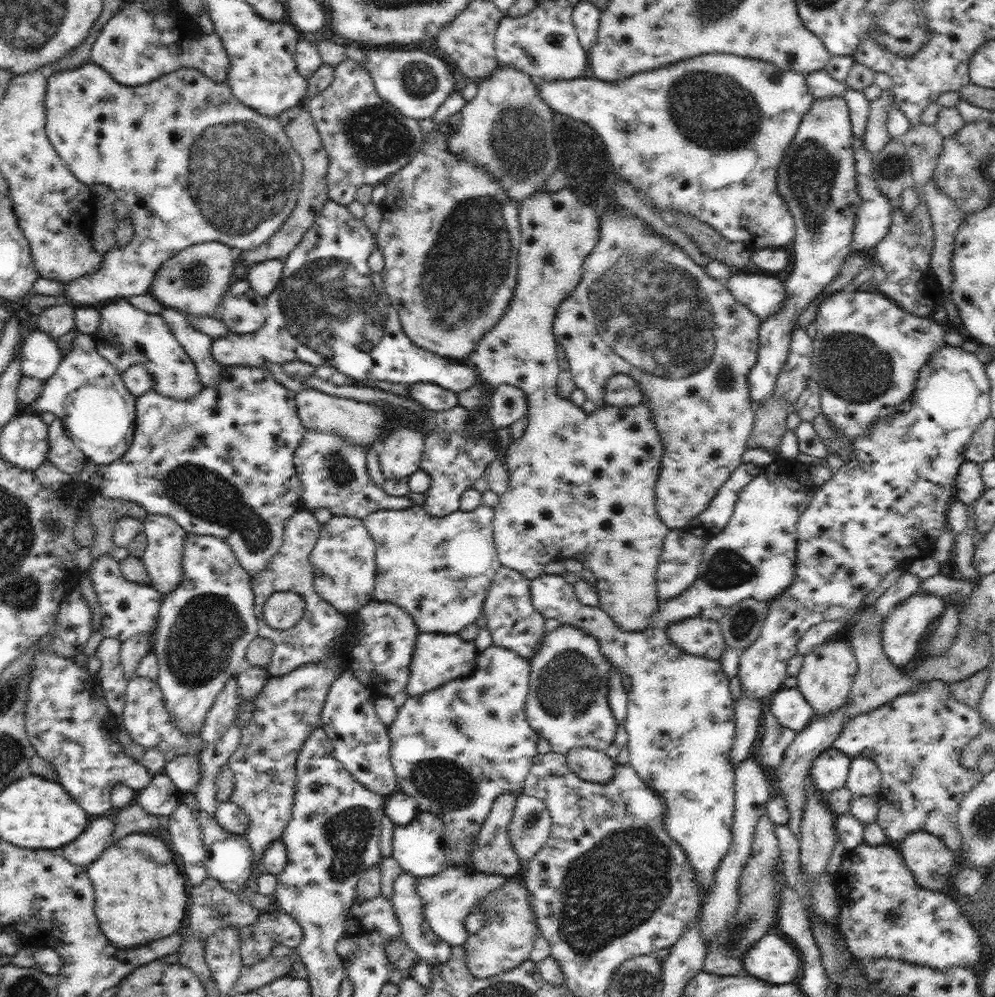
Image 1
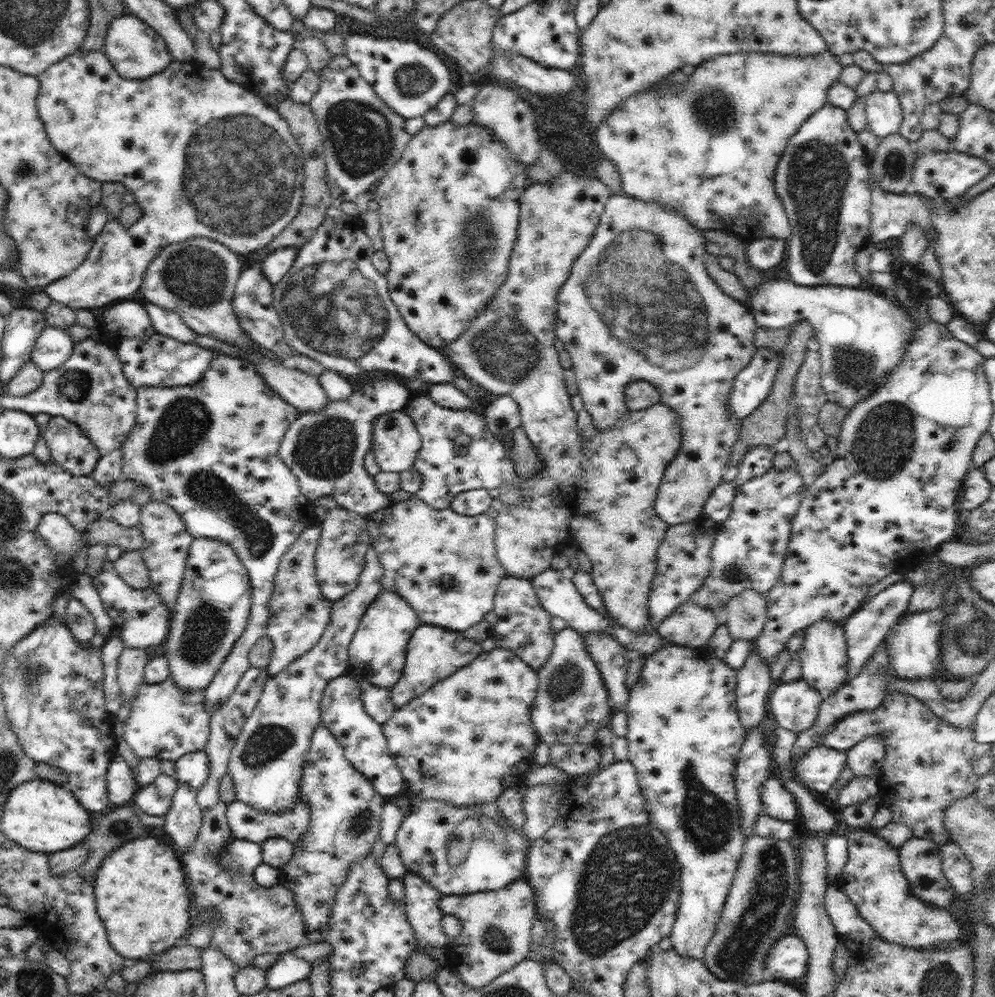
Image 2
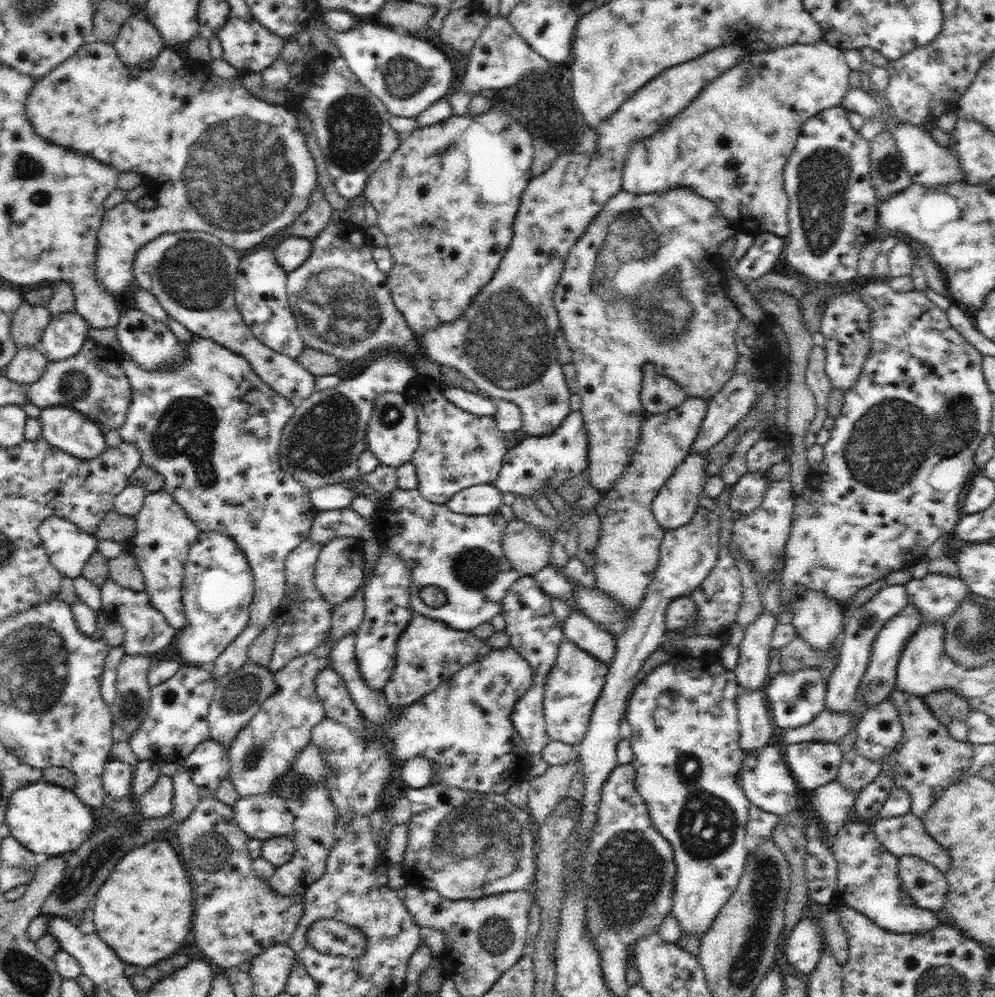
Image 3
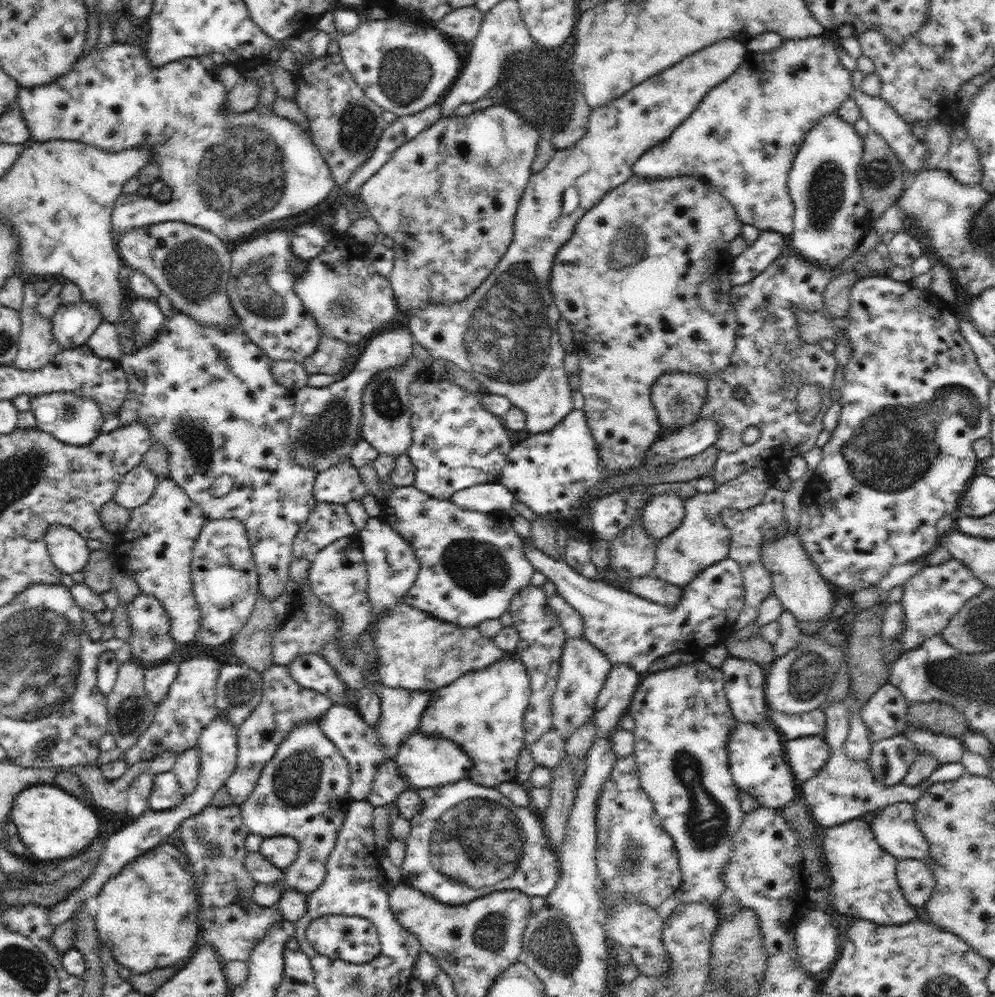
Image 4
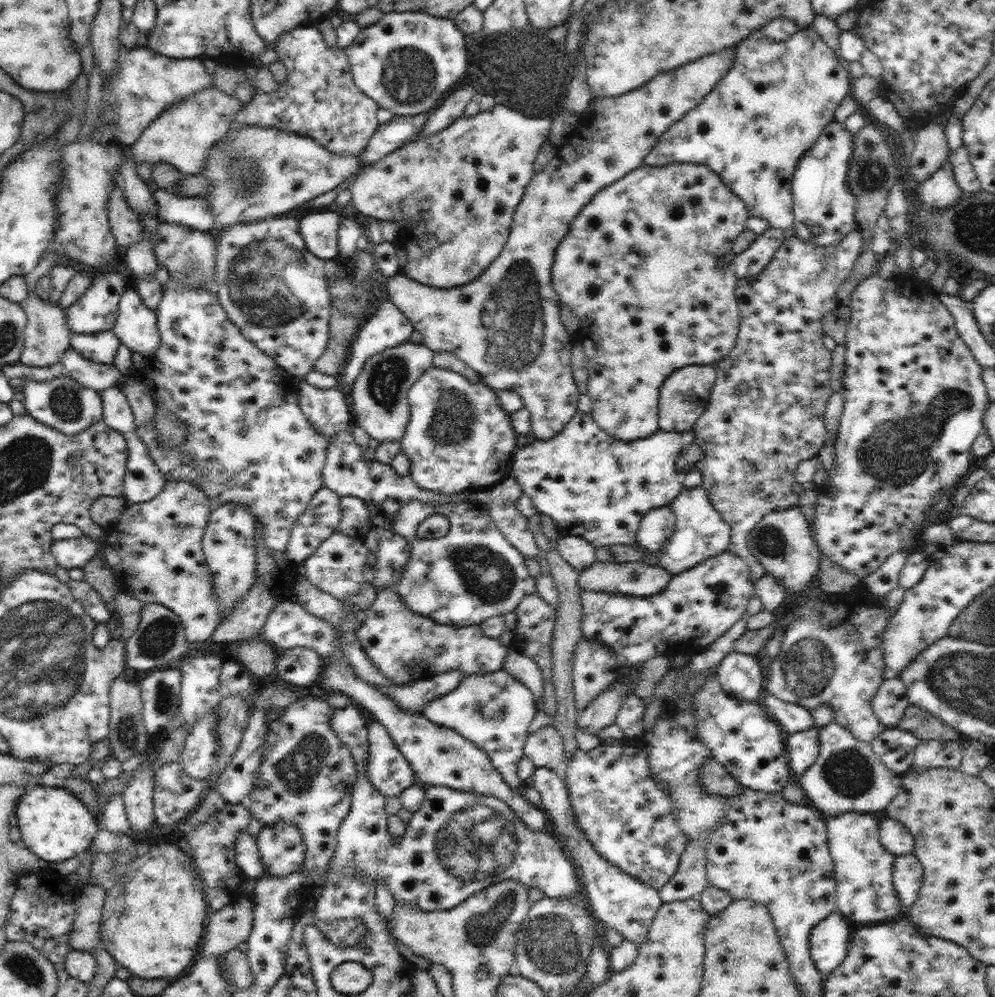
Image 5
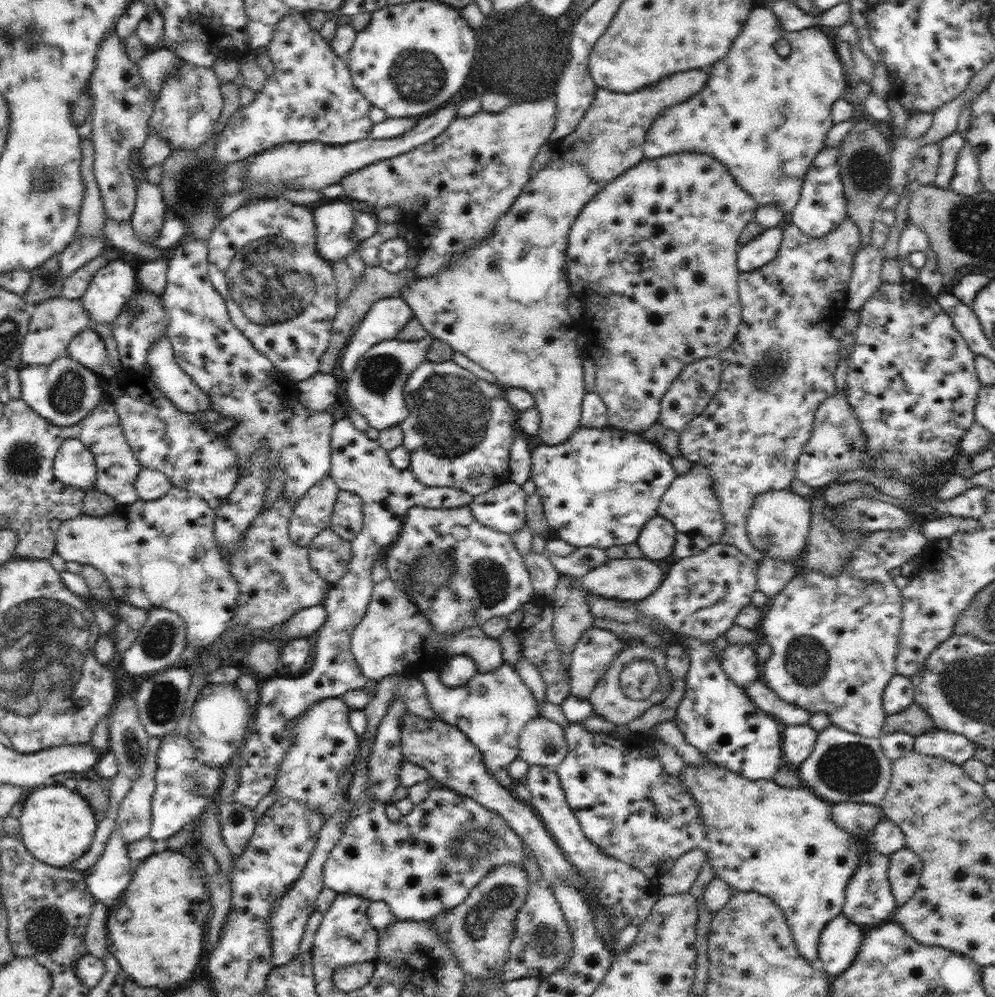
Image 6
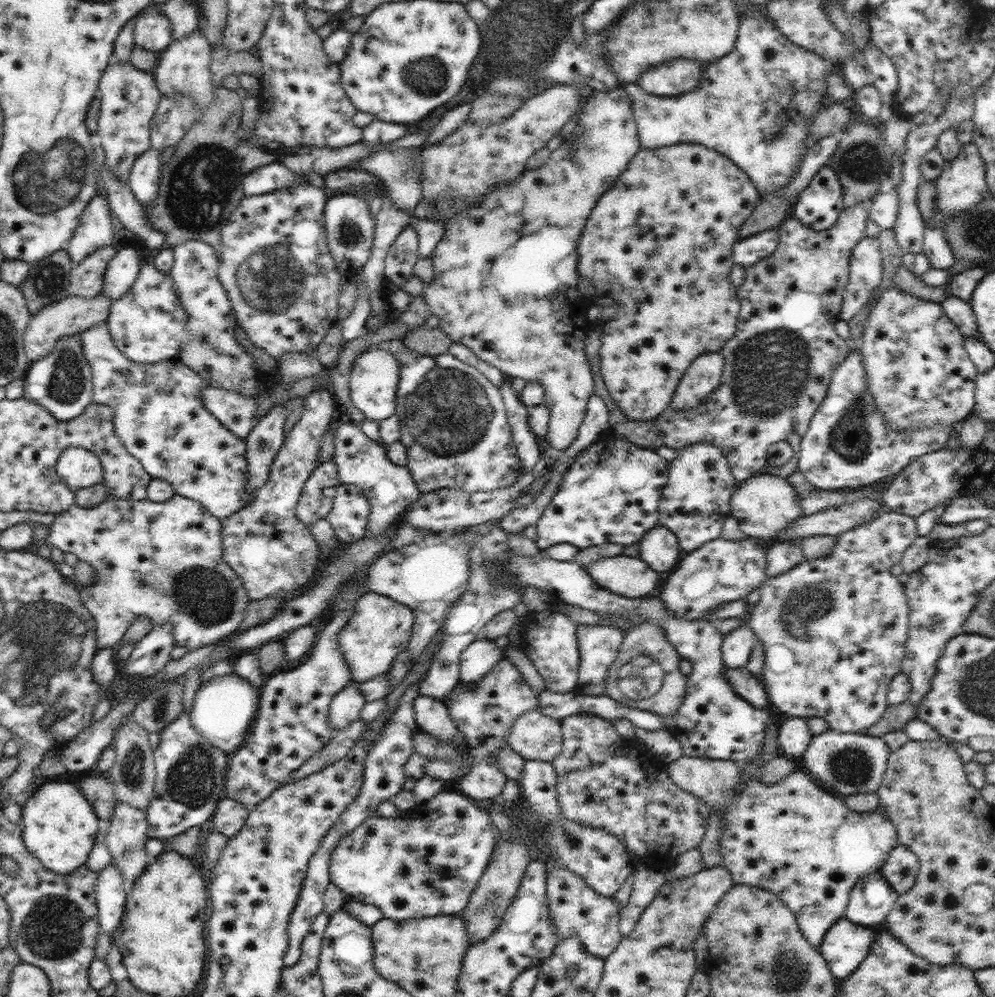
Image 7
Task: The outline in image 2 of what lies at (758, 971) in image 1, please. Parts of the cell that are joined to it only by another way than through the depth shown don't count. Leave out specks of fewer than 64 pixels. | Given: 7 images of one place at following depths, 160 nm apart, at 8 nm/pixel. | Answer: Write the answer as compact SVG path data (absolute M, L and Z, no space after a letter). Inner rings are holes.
M784 936L766 956L766 975L772 979L796 980L806 974L808 949L798 936Z

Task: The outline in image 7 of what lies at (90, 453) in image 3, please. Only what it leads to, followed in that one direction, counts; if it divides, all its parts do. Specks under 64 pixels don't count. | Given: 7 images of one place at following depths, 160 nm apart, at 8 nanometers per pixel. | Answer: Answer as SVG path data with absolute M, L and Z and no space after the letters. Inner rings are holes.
M80 332L63 334L46 358L31 361L23 377L23 397L37 402L58 420L72 420L80 416L93 402L93 376L82 350L81 336Z

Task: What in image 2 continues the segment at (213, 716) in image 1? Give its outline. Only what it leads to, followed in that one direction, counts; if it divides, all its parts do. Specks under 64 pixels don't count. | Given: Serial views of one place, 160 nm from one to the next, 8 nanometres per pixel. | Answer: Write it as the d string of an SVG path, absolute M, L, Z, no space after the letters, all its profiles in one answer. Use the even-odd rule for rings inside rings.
M215 351L215 357L212 359L211 366L203 373L203 377L198 383L190 386L139 386L137 388L137 417L133 429L121 445L122 450L122 473L126 479L134 480L140 485L144 485L150 491L151 500L162 502L170 505L172 509L182 518L186 524L187 531L194 537L206 537L211 539L221 539L229 544L242 564L246 567L249 575L250 585L252 586L251 613L249 623L242 636L237 639L234 648L226 657L224 664L220 666L216 676L210 681L208 688L205 690L205 709L211 716L219 708L222 708L235 691L236 685L240 682L243 674L251 667L249 661L250 649L255 645L260 636L267 634L266 623L269 619L269 600L271 599L276 586L276 575L278 574L278 565L281 556L290 548L291 544L297 541L298 536L310 524L318 523L315 514L315 507L307 500L306 496L301 493L296 476L290 472L290 468L278 456L278 452L286 434L287 428L299 417L299 410L286 402L266 381L259 375L258 369L247 358L232 357L226 353Z

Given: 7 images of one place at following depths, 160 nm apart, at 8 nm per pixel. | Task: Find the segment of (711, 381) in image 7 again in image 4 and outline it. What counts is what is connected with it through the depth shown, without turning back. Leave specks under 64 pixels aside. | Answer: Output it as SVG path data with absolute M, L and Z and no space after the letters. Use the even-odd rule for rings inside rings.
M674 371L660 375L651 388L651 401L661 426L682 428L698 420L706 402L708 377Z

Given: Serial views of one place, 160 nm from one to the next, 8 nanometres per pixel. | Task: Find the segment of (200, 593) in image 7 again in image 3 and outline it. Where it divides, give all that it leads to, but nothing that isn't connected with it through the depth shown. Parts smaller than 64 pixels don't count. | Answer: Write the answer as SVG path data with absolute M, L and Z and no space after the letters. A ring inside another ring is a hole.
M160 489L146 494L142 509L135 515L136 534L132 542L140 572L145 580L145 591L176 633L186 626L186 615L182 602L182 582L190 547L196 542L201 530L188 517L186 510L170 492ZM52 516L38 524L37 534L58 572L71 579L82 575L83 566L95 549L93 535L60 516Z

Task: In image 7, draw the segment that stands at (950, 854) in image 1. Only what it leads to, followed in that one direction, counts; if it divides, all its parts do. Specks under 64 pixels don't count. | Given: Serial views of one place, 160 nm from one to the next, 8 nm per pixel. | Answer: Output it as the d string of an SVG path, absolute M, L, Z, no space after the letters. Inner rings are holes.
M899 843L890 851L880 873L888 884L902 895L913 888L920 867L918 856L907 846Z

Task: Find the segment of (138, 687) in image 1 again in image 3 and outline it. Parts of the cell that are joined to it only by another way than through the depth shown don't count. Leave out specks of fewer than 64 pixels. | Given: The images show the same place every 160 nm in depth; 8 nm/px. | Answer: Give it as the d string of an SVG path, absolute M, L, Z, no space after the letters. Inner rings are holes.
M184 663L167 681L153 686L148 716L128 740L138 760L151 760L159 764L184 760L198 744L211 738L208 716L216 685L210 667Z

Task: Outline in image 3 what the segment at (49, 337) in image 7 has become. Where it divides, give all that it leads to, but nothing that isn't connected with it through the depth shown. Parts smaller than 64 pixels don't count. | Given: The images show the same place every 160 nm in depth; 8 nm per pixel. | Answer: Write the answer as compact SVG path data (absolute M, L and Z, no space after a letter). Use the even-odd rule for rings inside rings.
M25 344L17 349L3 373L12 382L30 384L36 382L44 374L48 361L39 345Z

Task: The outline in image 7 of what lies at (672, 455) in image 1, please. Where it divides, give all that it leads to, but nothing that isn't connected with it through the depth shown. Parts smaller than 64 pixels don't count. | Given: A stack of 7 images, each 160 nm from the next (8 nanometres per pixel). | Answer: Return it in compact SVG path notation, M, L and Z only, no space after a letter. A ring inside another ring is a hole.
M678 143L660 148L641 147L630 159L627 170L618 176L611 188L595 204L578 242L577 267L579 274L594 284L598 304L601 306L597 328L602 332L599 355L603 381L610 396L630 420L652 421L657 418L671 403L682 375L693 360L704 353L719 352L734 336L741 304L737 290L730 280L731 270L735 265L732 247L740 240L738 231L742 223L749 218L761 199L761 194L750 177L727 156L703 144ZM662 525L646 532L638 543L639 556L658 574L672 572L681 561L683 552L677 536Z

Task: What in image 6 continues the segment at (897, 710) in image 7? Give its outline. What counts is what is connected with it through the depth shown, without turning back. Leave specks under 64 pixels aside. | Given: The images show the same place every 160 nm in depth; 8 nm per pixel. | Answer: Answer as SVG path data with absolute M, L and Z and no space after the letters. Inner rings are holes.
M912 703L906 710L896 714L888 714L884 722L884 733L904 731L912 736L920 736L936 728L930 715L919 704Z

